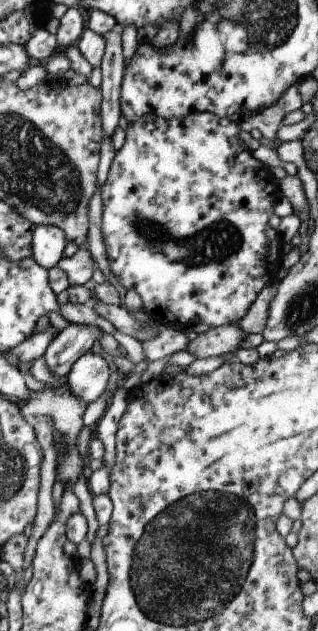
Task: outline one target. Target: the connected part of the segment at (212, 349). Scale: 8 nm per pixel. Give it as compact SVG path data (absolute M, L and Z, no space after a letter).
M237 324L213 327L189 340L186 351L195 358L221 356L227 352L235 352L241 346L247 334Z

